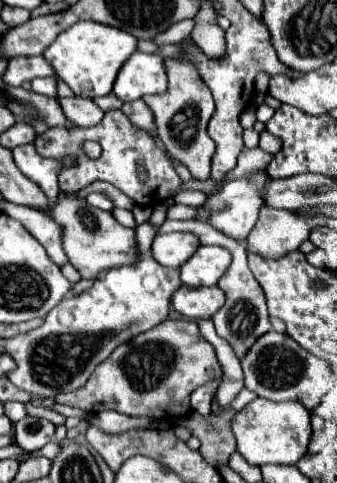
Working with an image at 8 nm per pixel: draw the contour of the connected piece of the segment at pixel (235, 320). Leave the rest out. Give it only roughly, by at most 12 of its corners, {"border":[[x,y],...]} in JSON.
{"border":[[166,219],[158,233],[190,231],[232,253],[212,321],[236,355],[272,329],[246,247],[208,221]]}

